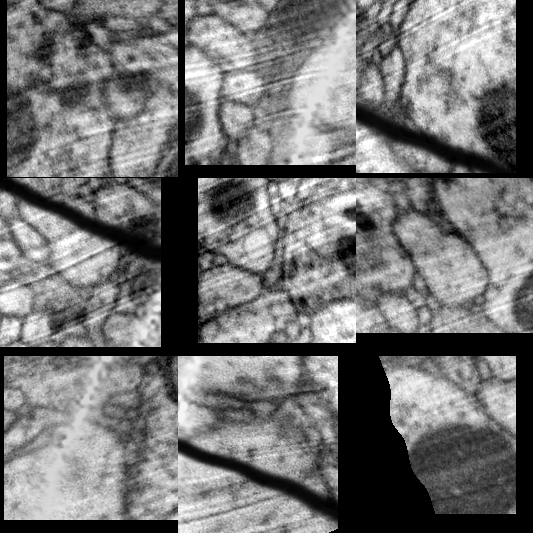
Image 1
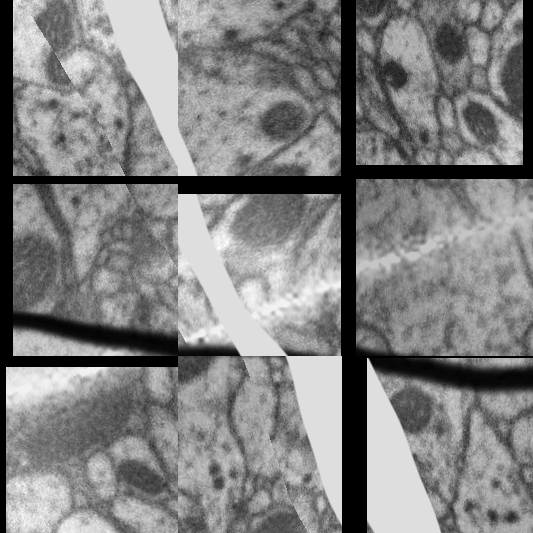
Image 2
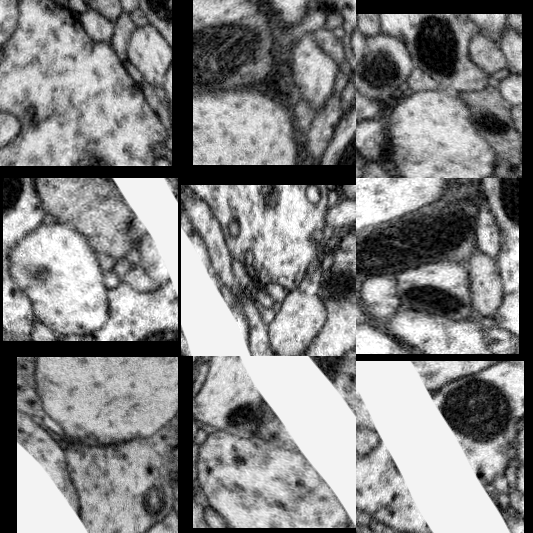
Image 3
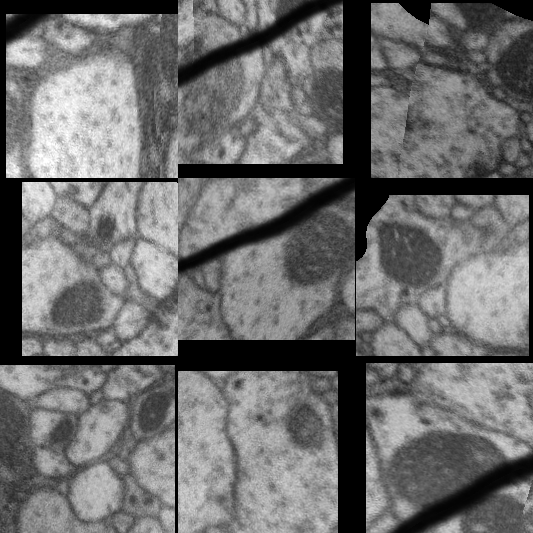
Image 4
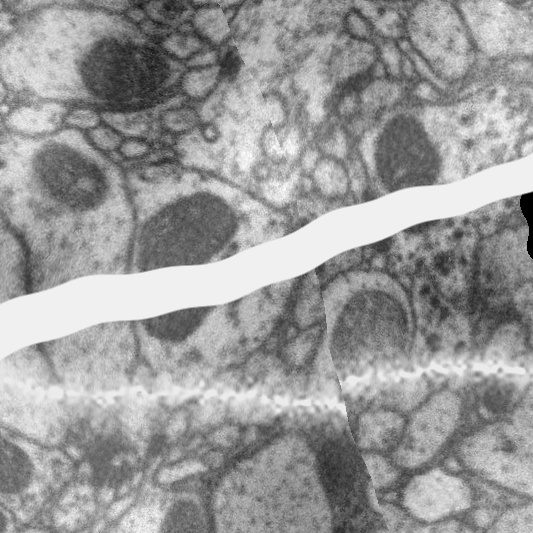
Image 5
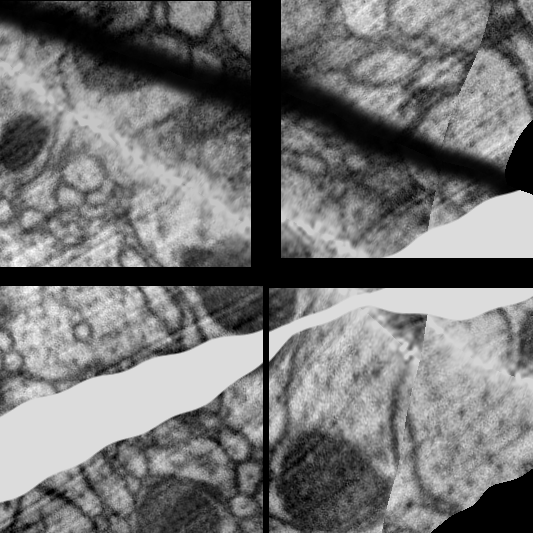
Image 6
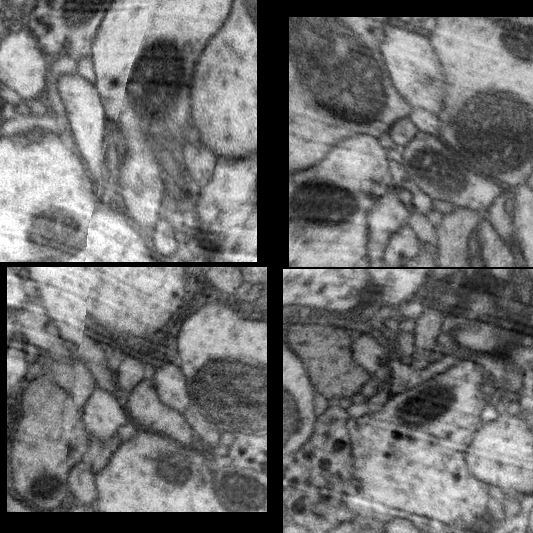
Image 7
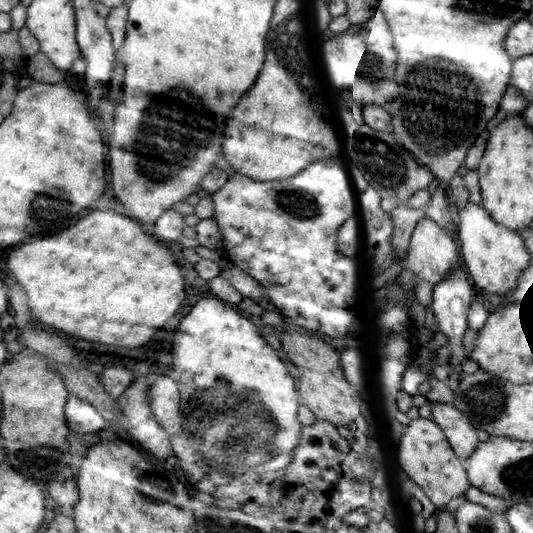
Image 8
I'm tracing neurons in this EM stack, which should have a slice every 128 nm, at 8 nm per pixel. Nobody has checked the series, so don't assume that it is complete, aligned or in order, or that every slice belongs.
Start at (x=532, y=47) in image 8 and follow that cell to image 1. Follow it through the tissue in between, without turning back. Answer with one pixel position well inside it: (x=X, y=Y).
(x=14, y=299)

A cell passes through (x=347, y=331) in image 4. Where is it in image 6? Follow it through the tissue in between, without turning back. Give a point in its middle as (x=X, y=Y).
(x=384, y=66)

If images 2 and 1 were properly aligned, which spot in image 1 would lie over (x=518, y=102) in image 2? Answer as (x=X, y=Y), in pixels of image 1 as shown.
(x=493, y=443)

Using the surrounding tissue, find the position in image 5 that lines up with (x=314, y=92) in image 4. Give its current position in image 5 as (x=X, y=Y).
(x=465, y=308)

